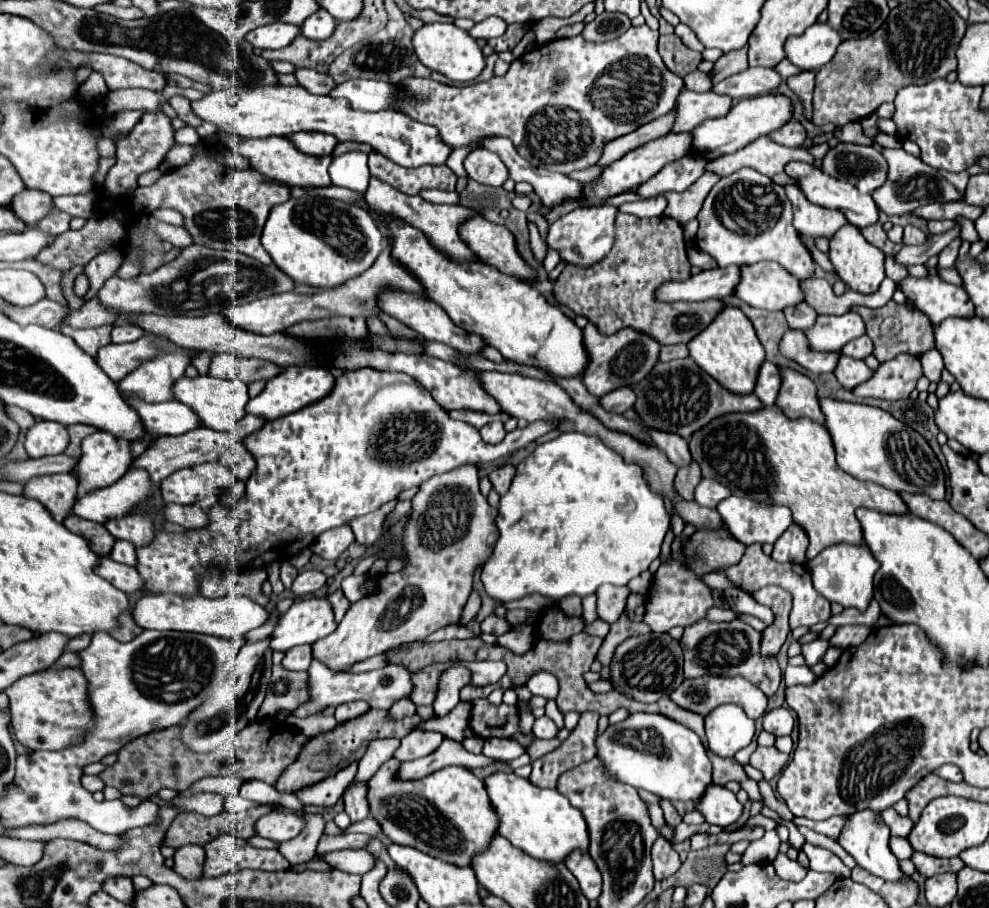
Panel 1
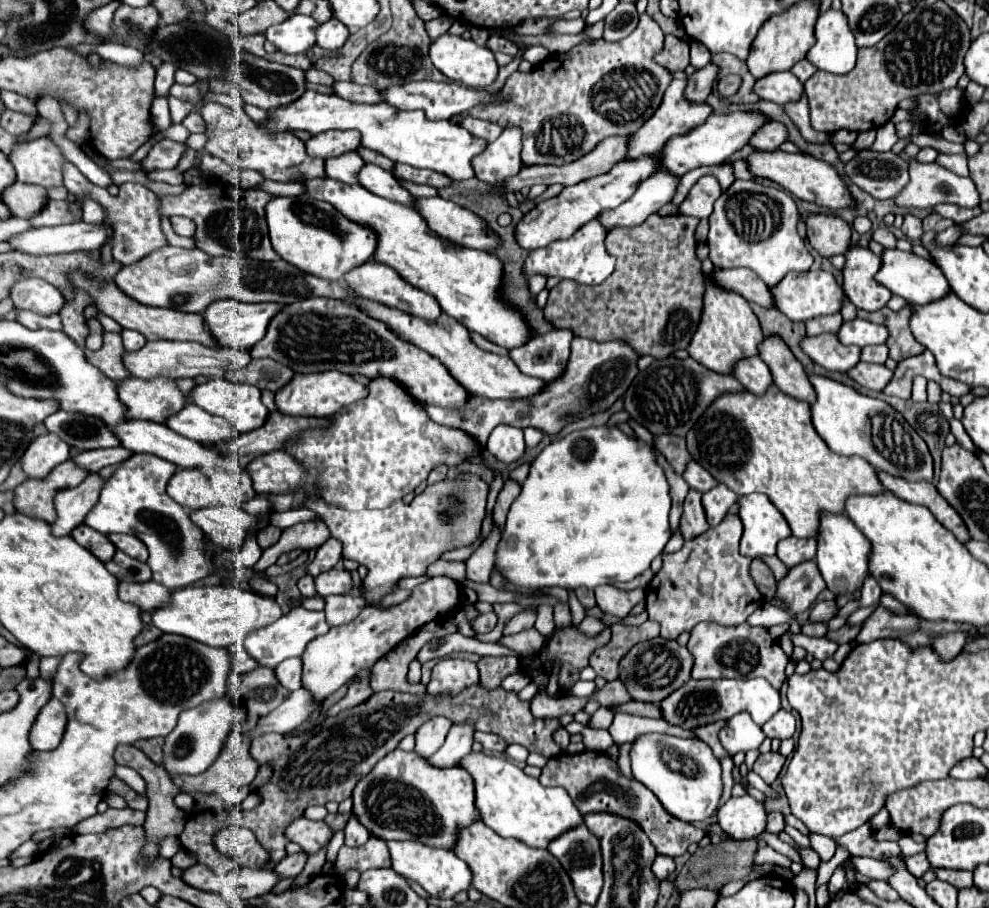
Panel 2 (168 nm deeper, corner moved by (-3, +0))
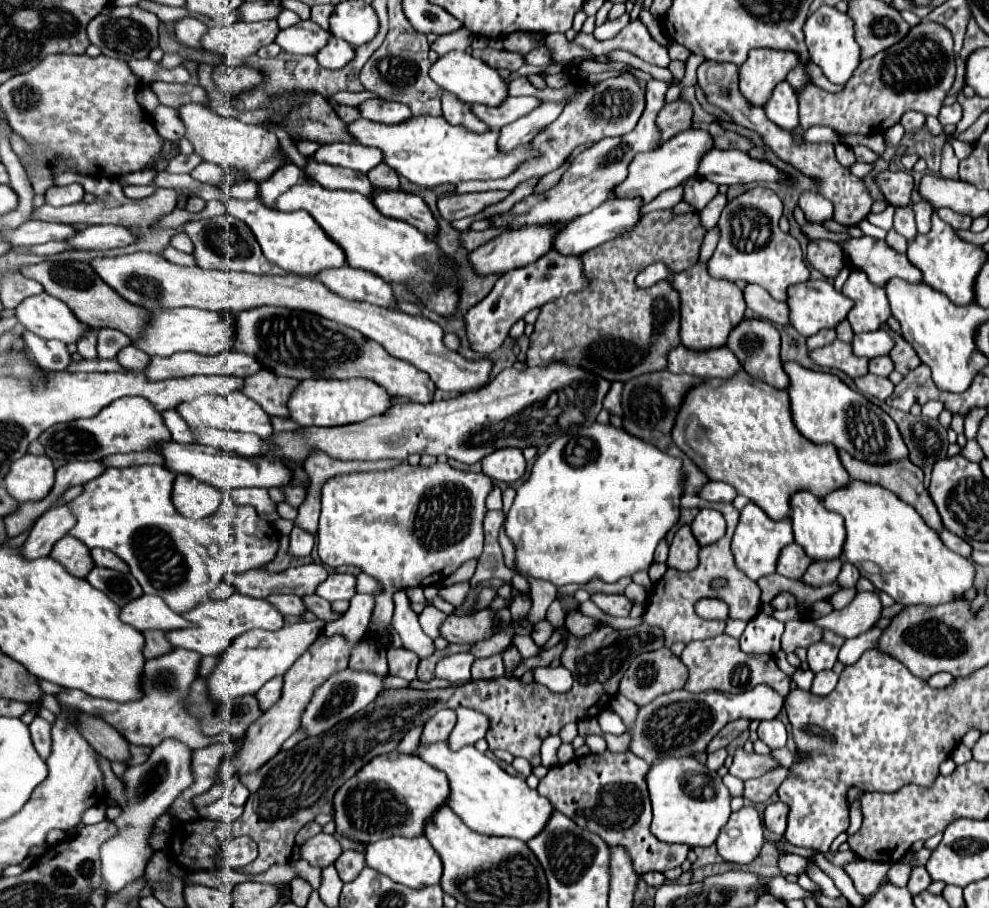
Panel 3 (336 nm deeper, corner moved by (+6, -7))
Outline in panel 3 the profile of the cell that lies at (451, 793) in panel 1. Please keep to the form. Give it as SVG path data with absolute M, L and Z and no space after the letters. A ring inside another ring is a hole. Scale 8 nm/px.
M392 751L368 761L340 791L336 791L334 823L336 833L350 841L368 845L392 835L418 837L426 819L448 799L448 779L418 755Z

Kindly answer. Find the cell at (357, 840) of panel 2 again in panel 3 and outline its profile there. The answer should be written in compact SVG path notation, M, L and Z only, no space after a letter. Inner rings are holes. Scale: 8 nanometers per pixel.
M344 851L340 855L340 859L334 863L336 869L338 869L338 875L344 883L356 879L356 875L364 869L366 861L364 861L364 855L358 853L358 851Z

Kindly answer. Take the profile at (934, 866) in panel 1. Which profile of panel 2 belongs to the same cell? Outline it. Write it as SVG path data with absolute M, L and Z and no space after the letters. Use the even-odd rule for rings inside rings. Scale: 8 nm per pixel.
M931 868L935 872L935 876L939 880L945 880L949 884L953 884L955 888L967 888L969 884L973 884L973 872L953 872L953 870L945 870L945 868Z

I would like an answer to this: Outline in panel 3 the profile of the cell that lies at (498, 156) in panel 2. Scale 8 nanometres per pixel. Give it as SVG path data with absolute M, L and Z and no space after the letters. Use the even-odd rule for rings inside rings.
M568 99L556 101L556 103L542 103L532 113L528 113L524 117L520 117L518 121L502 127L500 139L498 139L500 149L510 151L520 143L532 141L544 127L548 127L548 123L552 123L560 117L560 111L566 107L566 103L568 103Z

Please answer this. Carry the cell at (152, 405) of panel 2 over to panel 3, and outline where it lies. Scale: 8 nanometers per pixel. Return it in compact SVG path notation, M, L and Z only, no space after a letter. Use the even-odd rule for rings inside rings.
M122 397L104 407L90 419L76 419L72 423L58 423L40 435L40 443L50 459L104 459L114 453L150 451L170 441L170 433L162 423L162 415L142 397Z

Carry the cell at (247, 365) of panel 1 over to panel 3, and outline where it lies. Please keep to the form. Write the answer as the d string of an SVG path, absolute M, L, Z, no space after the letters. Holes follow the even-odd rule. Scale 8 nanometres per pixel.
M264 369L246 379L246 387L242 389L242 393L252 397L268 415L290 419L288 399L298 385L300 385L300 381L296 381L296 379L280 377L268 369Z

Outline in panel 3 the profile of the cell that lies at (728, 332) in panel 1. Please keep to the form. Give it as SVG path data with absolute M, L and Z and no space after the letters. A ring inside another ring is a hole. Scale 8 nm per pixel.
M656 261L656 263L648 265L636 277L638 287L650 287L658 281L668 281L680 295L680 315L682 315L682 319L680 319L680 341L684 347L704 351L704 349L726 345L730 331L740 323L740 319L744 317L744 309L746 309L742 291L734 283L712 279L708 275L706 263L696 263L692 269L674 273L674 271L666 269L664 263Z

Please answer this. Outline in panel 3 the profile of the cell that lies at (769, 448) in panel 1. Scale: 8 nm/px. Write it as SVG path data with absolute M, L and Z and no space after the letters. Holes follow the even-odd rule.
M746 371L732 375L732 379L704 379L700 387L692 387L680 405L680 415L676 417L672 439L700 469L706 471L712 481L724 481L732 485L738 495L746 495L766 515L770 515L770 519L776 521L790 515L788 505L792 493L806 489L824 499L824 495L850 481L850 475L840 465L836 447L828 443L816 445L804 439L804 435L800 435L800 431L794 427L788 393L784 389L768 387L768 383L750 377Z

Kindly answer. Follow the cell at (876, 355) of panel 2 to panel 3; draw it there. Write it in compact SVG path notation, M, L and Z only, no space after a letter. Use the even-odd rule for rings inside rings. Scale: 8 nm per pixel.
M874 357L870 361L870 373L874 375L880 375L880 377L888 377L892 371L894 371L894 363L890 357Z

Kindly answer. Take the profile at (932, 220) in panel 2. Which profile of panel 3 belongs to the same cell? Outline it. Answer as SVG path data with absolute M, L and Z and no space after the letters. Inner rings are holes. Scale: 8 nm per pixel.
M921 200L920 203L912 205L914 213L916 213L916 225L918 225L918 233L928 233L930 231L930 215L932 215L932 205L928 201Z

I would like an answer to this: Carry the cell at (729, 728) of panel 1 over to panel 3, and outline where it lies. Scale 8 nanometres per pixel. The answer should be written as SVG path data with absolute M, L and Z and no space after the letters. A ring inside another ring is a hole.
M718 749L718 751L714 751L714 753L708 753L708 759L706 759L706 767L710 769L710 771L718 771L722 765L724 765L724 759L726 759L726 749Z

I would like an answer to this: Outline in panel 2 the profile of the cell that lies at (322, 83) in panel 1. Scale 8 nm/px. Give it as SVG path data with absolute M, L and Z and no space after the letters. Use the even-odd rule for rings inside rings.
M333 82L331 88L337 96L351 100L351 102L367 102L367 104L381 102L381 96L379 96L377 88L373 88L373 86L361 86L355 82Z

